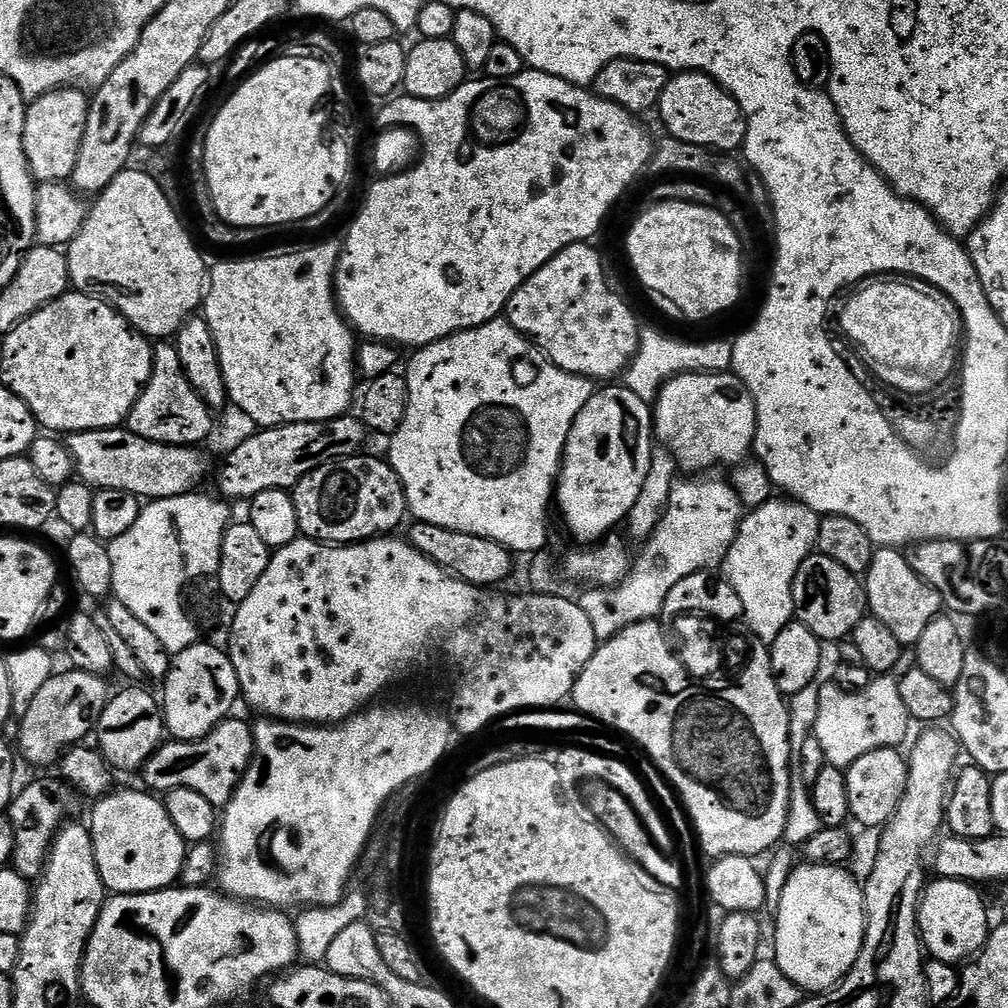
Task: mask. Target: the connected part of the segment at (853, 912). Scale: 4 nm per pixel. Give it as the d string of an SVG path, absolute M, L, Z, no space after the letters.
M801 863L801 868L796 868L788 876L788 881L784 884L784 889L780 892L780 905L774 908L774 924L776 920L776 953L774 959L776 965L782 970L782 974L786 974L786 978L790 978L790 982L794 982L798 987L808 994L823 994L830 988L836 987L845 976L851 972L852 967L858 962L858 954L864 949L864 933L866 931L866 913L864 911L864 890L861 881L855 880L844 866L834 864L809 864Z

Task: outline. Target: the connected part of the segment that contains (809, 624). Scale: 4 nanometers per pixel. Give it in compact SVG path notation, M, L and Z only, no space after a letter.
M813 554L802 562L792 583L795 619L804 624L821 642L851 637L854 626L866 615L866 593L861 581L850 570L830 558Z

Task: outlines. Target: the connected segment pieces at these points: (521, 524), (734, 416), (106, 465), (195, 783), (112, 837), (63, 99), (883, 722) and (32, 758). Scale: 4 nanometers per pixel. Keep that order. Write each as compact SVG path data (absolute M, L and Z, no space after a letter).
M497 318L488 324L483 324L477 328L468 328L465 332L456 332L452 336L447 336L441 340L434 341L433 344L428 344L424 348L417 348L411 353L412 361L408 364L408 372L406 371L406 379L408 381L408 409L406 410L406 418L402 422L402 426L397 432L391 433L388 444L388 453L386 459L389 466L398 474L398 478L404 487L404 497L408 500L408 511L415 517L419 523L433 524L434 526L442 526L446 530L454 530L462 534L474 534L478 538L490 538L494 542L498 542L502 547L508 549L513 554L519 552L540 552L544 548L544 543L548 540L548 503L551 505L554 500L554 489L558 483L560 474L560 466L564 459L564 447L566 446L566 438L570 434L570 430L574 426L574 418L578 418L578 414L582 410L582 406L586 406L586 402L590 402L594 391L593 381L586 376L579 376L578 374L570 374L566 370L562 370L558 366L554 366L552 361L528 339L523 336L518 330L514 330L514 326L508 323L507 319Z
M683 372L664 383L654 401L654 436L672 452L685 473L711 464L740 464L753 451L756 430L755 398L739 377L726 372Z
M124 426L67 433L66 447L75 475L89 488L126 490L148 502L195 493L208 476L208 460L199 447L150 442Z
M236 719L224 720L201 740L177 740L161 744L156 753L144 763L143 787L156 794L166 794L171 788L189 788L198 790L202 798L214 805L229 804L252 761L252 729L249 721Z
M113 790L92 807L92 845L98 874L109 893L134 896L137 892L160 892L179 881L189 845L170 822L163 799L148 790Z
M58 88L55 92L42 94L39 98L31 101L31 103L27 105L28 113L26 114L26 126L24 127L24 149L26 150L26 158L28 159L28 170L40 184L64 182L71 177L72 171L74 170L74 162L78 162L78 150L82 146L82 134L86 130L86 118L88 117L89 103L89 97L79 88Z
M877 675L860 692L843 692L835 682L820 684L814 734L822 746L825 761L851 762L879 748L899 749L900 743L908 736L908 724L910 717L902 703L900 685L895 675Z
M67 670L54 674L34 694L27 710L20 719L20 752L32 764L52 764L59 761L69 748L89 739L100 711L110 699L108 680L103 676Z

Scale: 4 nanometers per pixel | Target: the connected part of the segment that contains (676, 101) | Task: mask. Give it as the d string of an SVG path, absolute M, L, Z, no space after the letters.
M705 72L675 73L669 79L666 90L662 90L659 112L660 120L664 123L663 131L682 142L690 142L703 148L715 148L718 152L729 154L743 149L746 138L744 111L731 92Z

